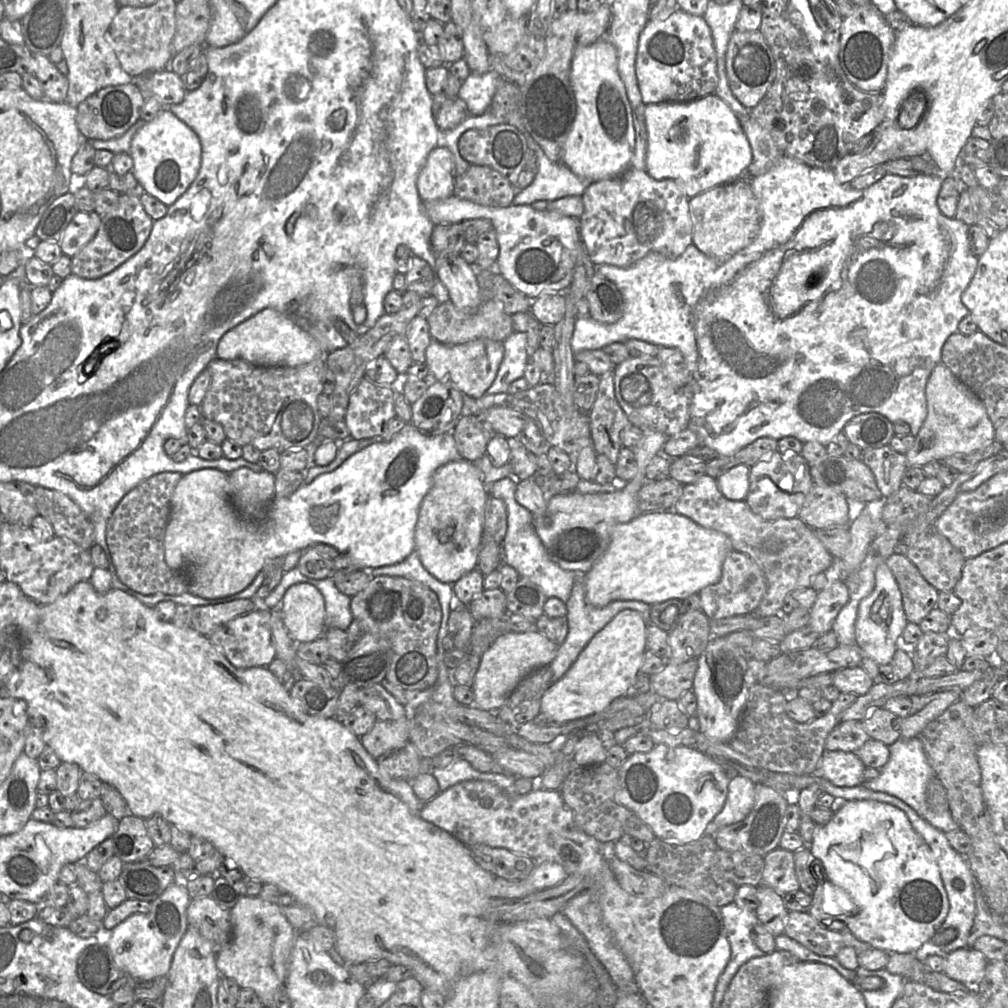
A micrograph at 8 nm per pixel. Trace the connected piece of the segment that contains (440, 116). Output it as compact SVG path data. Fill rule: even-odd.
M443 92L432 97L433 116L440 132L455 128L470 115L467 105L458 97L448 97Z

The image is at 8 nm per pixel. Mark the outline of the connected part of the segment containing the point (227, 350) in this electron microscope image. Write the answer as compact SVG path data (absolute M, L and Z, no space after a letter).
M266 308L227 331L219 340L216 357L241 359L262 367L297 367L324 357L317 342L291 318L273 308Z

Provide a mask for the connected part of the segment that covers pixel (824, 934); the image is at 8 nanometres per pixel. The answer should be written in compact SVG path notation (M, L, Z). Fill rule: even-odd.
M789 911L784 933L822 956L836 957L845 947L840 932L823 928L809 912Z

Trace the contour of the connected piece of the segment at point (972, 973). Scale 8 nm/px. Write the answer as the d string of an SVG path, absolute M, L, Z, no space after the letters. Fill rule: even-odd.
M972 947L959 948L946 956L944 973L965 986L976 986L983 979L988 959Z

